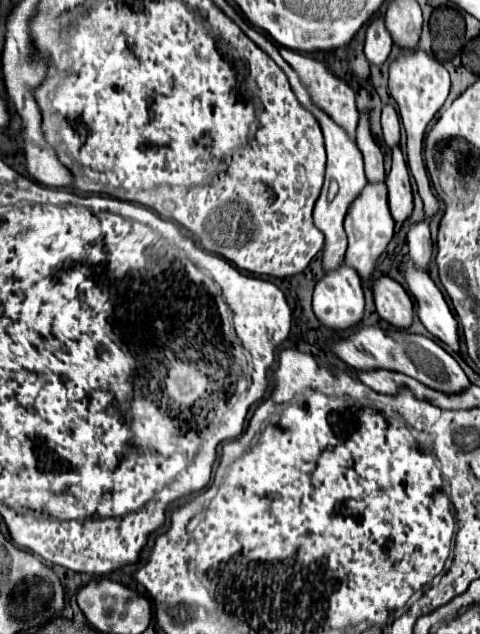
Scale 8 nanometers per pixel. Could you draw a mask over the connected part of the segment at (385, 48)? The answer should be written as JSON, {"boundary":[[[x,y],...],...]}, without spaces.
{"boundary":[[[377,17],[367,25],[367,35],[365,35],[365,57],[369,63],[383,65],[385,59],[391,53],[393,39],[385,27],[385,19]]]}

